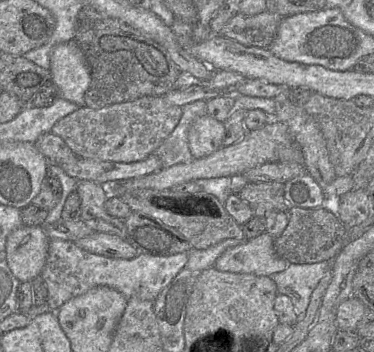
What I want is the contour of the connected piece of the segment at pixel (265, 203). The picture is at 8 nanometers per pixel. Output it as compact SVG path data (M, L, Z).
M248 183L237 195L252 208L254 216L264 218L272 211L288 212L285 183Z

